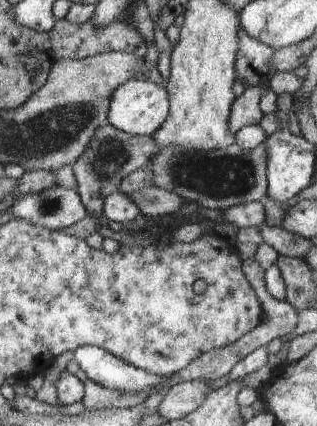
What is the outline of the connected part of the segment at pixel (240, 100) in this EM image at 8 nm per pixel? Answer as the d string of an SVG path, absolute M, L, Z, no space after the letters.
M246 87L240 97L236 97L231 113L229 113L229 129L237 134L239 129L246 126L258 125L263 119L263 111L260 109L260 98L263 89Z

